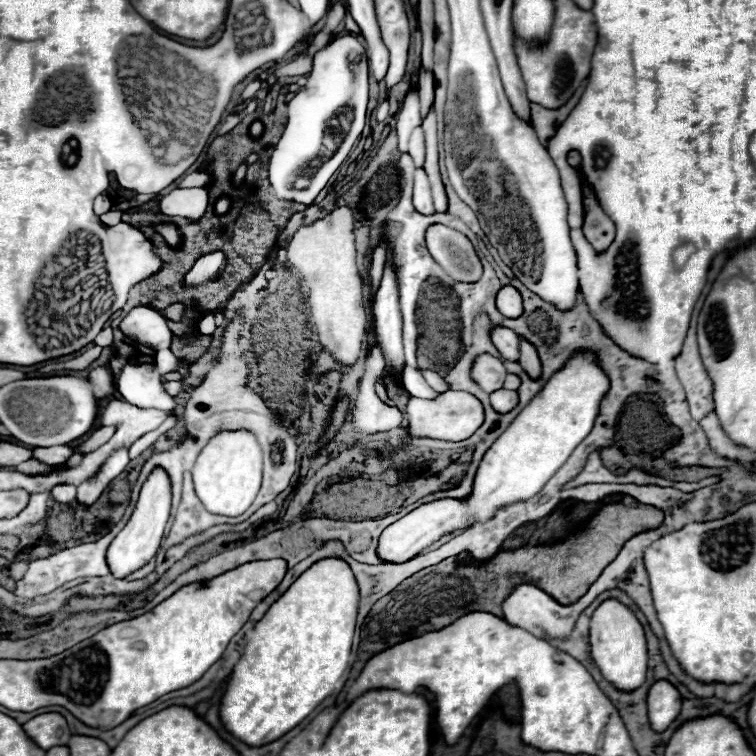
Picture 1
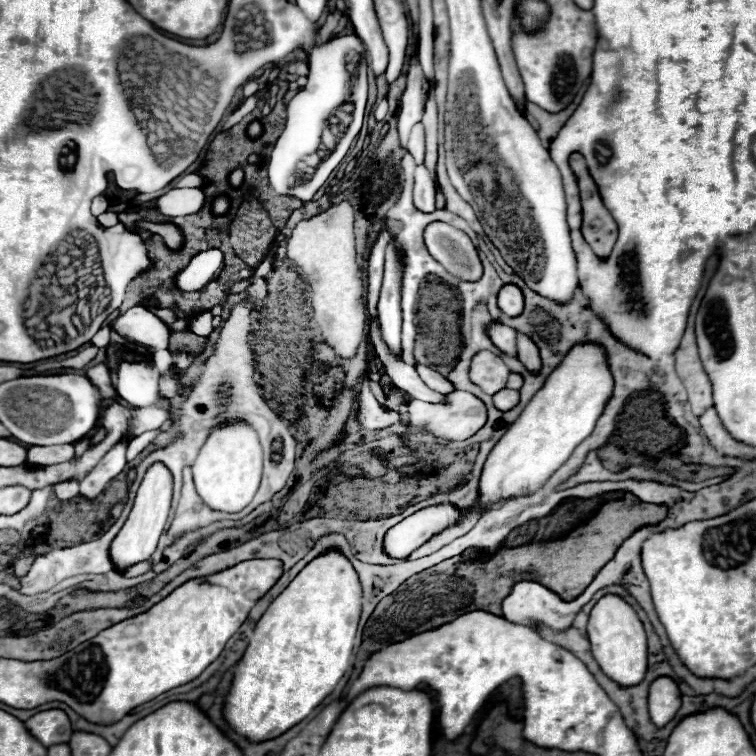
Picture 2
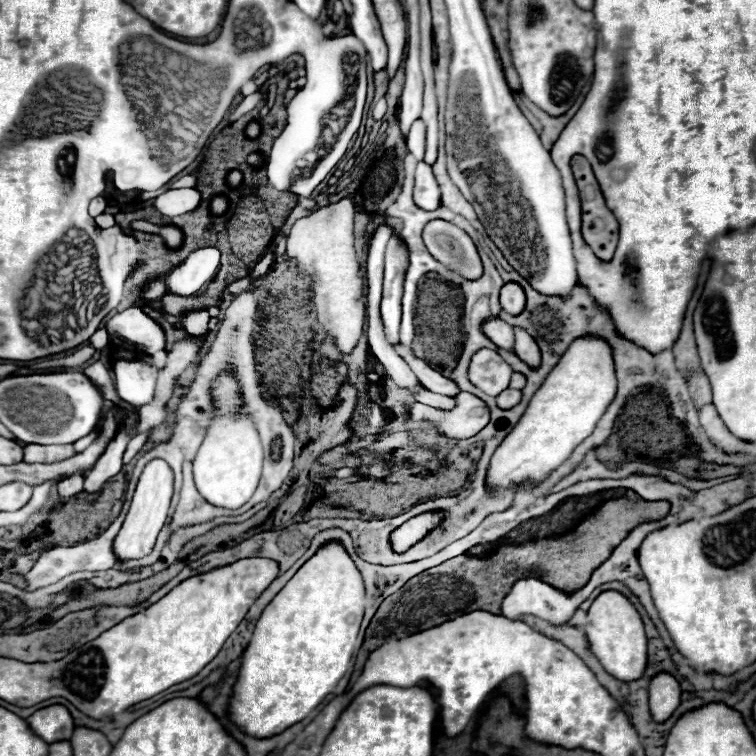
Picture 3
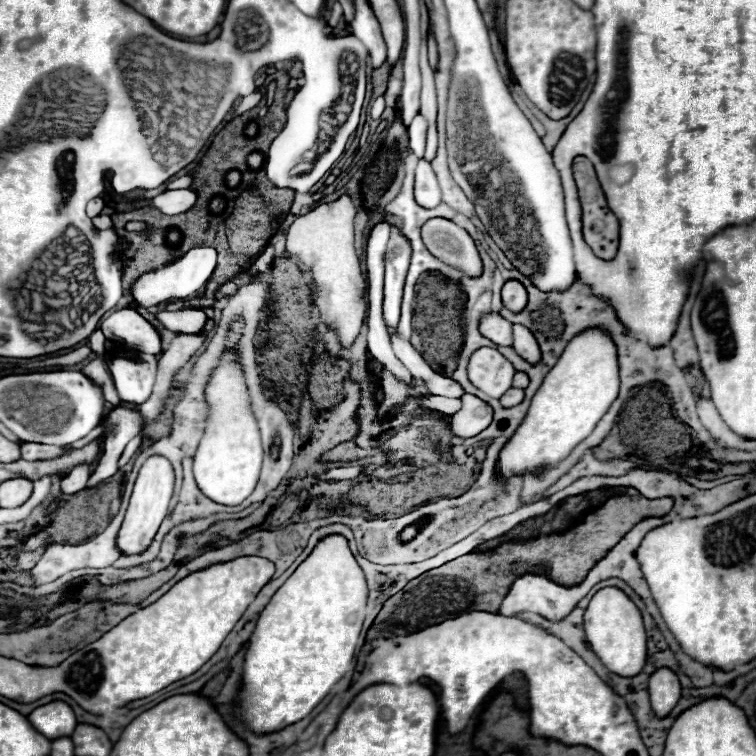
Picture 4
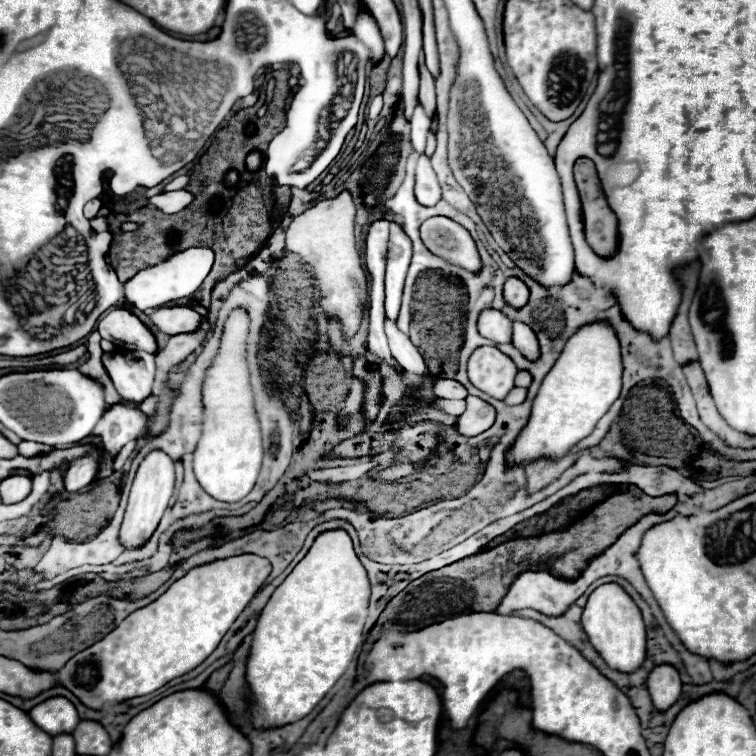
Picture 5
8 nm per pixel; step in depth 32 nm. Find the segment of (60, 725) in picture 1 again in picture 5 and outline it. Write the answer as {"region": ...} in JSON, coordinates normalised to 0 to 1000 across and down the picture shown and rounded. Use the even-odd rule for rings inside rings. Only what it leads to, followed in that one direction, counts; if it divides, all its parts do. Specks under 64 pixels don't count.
{"region":[[[69,921],[53,929],[40,939],[40,950],[48,955],[48,960],[69,974],[79,968],[95,968],[106,955],[101,934],[85,921]]]}

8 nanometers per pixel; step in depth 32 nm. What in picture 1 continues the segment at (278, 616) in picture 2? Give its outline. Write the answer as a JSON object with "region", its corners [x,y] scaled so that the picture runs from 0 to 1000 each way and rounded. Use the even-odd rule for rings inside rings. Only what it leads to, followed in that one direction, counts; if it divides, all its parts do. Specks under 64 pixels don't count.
{"region":[[[429,738],[415,743],[405,757],[399,757],[386,775],[354,804],[328,852],[320,870],[312,876],[307,899],[294,923],[291,950],[296,960],[320,981],[331,987],[354,984],[389,960],[399,955],[431,921],[437,921],[460,884],[460,870],[466,862],[466,844],[471,833],[476,802],[476,778],[471,762],[460,743],[452,738]]]}

